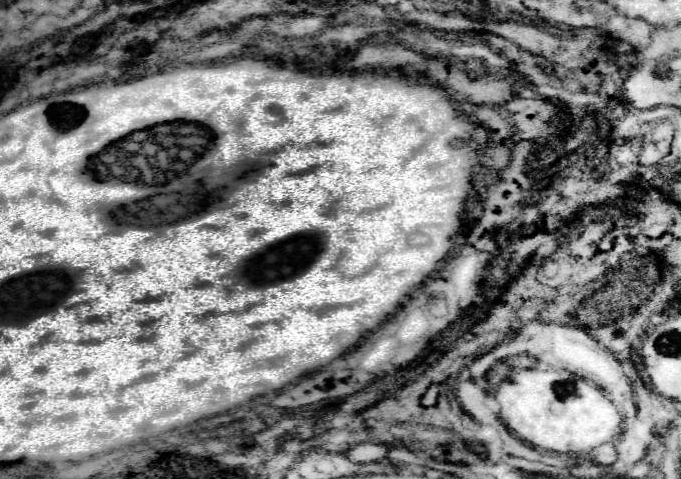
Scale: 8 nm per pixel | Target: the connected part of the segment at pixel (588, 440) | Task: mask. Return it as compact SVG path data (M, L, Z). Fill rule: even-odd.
M519 370L515 376L509 376L505 382L499 384L497 402L501 404L501 420L507 428L511 428L517 438L531 442L535 448L557 452L557 454L583 454L593 450L599 444L611 442L619 434L619 412L611 400L605 398L603 390L585 378L573 376L565 370Z

